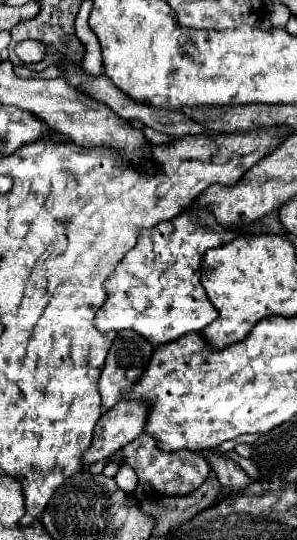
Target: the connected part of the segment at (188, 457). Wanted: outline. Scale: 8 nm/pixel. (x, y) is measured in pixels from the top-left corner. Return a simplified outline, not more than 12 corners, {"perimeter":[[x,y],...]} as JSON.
{"perimeter":[[147,433],[123,451],[139,483],[199,489],[211,471],[195,451],[159,451]]}

